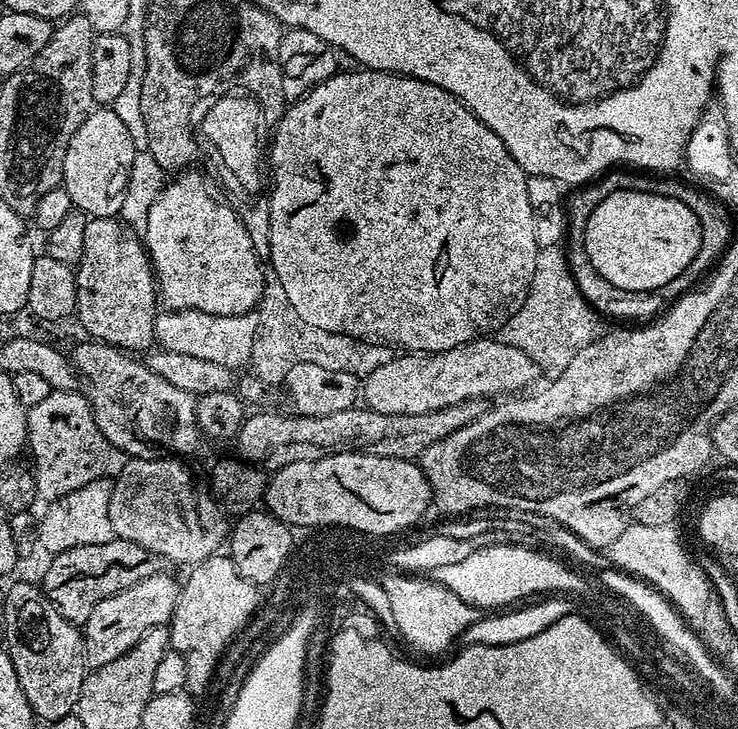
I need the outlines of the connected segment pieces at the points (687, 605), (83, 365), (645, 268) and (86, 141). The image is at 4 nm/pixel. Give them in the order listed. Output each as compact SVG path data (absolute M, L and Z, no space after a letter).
M629 523L622 530L622 534L618 534L616 541L608 545L606 555L621 572L643 580L659 593L663 593L680 616L696 622L701 619L706 604L713 600L714 591L707 574L697 564L693 553L690 554L684 549L676 531L675 527Z
M86 342L76 348L74 363L81 377L88 376L86 397L101 434L128 458L185 458L200 448L202 433L196 417L197 397L178 389L147 367L143 359L122 348Z
M609 192L592 208L588 221L584 224L583 255L598 270L601 280L618 286L621 293L649 292L655 288L666 286L698 254L700 245L700 220L694 218L694 210L686 206L686 202L678 202L674 198L659 196L653 192Z
M100 106L88 113L78 126L64 159L62 186L70 194L73 209L89 218L112 218L119 213L122 196L130 178L130 166L137 149L130 142L130 133L111 107Z

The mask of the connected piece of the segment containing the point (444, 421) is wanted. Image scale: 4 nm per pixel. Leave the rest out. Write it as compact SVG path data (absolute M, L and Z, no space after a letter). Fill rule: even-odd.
M467 400L426 414L382 414L367 406L338 410L338 414L325 416L256 412L240 427L239 455L264 470L279 470L294 462L314 462L339 452L369 452L395 460L415 461L423 457L430 446L441 444L454 430L474 422L489 408L488 400Z

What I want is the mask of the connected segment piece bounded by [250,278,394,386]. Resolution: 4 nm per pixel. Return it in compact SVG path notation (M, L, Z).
M272 278L265 283L258 305L256 337L252 340L250 361L251 375L265 386L279 385L285 374L302 362L314 362L314 366L323 366L326 370L342 370L363 378L393 358L393 349L385 348L383 344L371 344L369 340L355 340L353 336L310 326L310 322L304 321L298 310L290 306L290 298L286 298L286 290L282 290L279 280Z

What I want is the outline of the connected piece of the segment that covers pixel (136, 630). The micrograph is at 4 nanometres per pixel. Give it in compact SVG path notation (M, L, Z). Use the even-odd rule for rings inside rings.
M157 574L134 586L98 602L82 631L86 641L86 655L92 668L106 666L131 650L152 628L167 625L176 615L182 595L181 585L172 576Z

